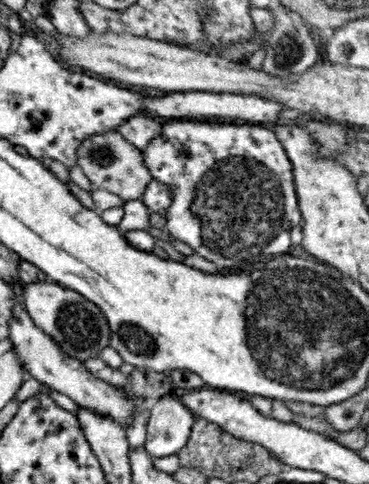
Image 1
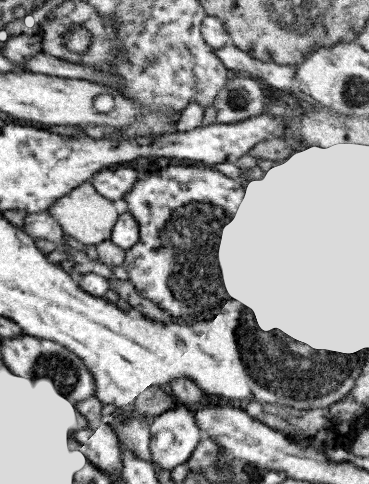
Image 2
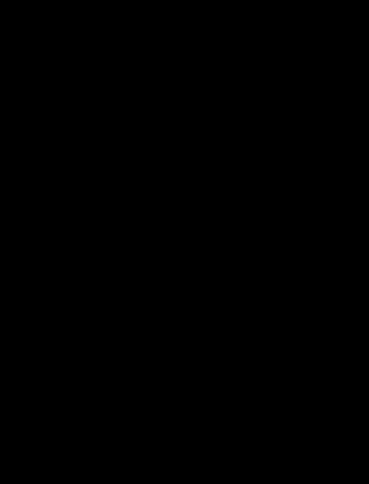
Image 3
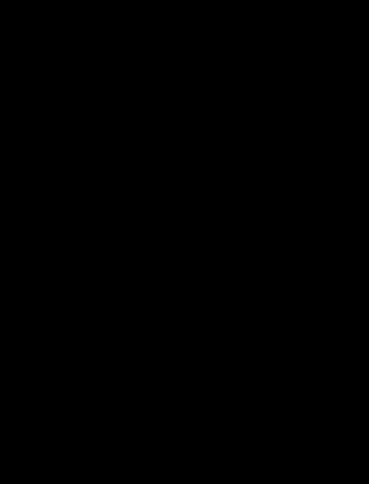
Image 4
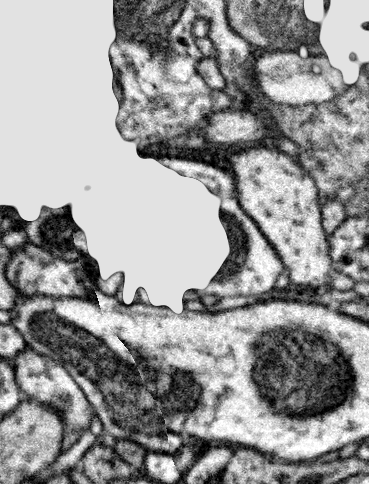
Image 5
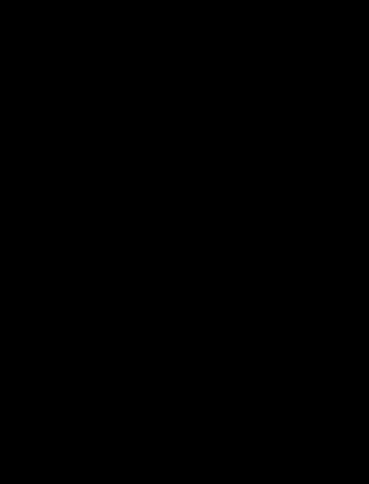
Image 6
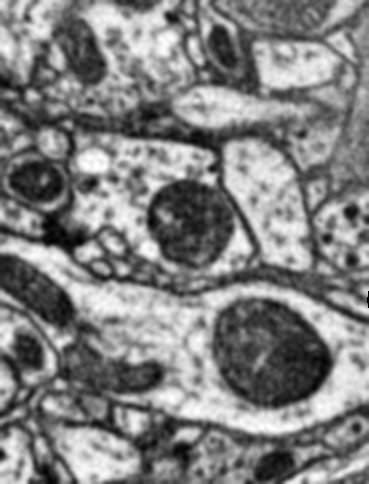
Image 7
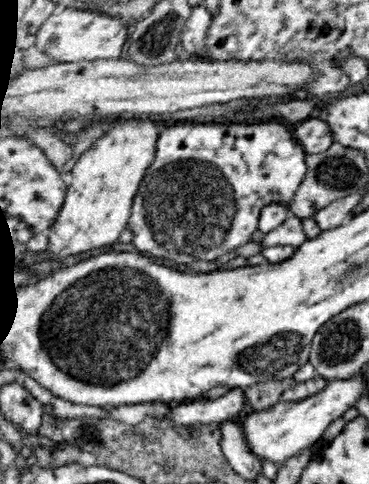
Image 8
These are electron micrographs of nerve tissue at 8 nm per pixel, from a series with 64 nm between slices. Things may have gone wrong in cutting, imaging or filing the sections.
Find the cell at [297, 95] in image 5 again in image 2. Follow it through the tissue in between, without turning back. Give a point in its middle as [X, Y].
[345, 77]

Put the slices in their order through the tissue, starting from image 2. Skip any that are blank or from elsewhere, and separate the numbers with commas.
2, 1, 8, 7, 5

